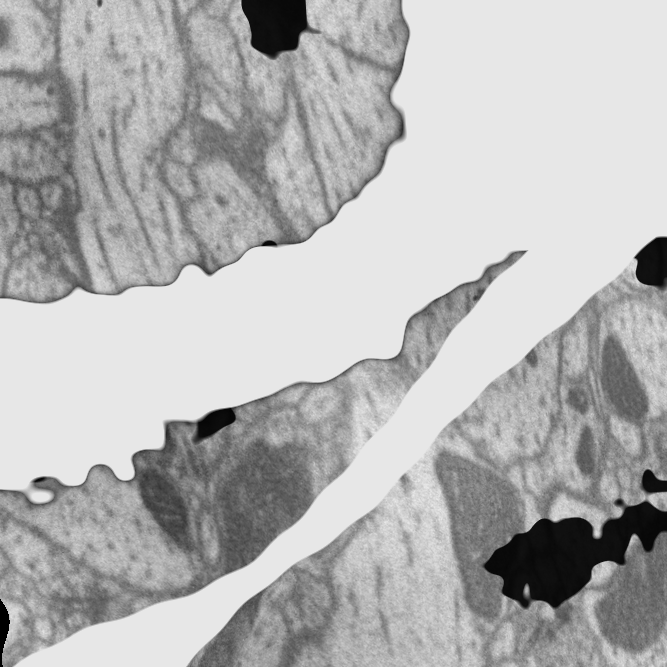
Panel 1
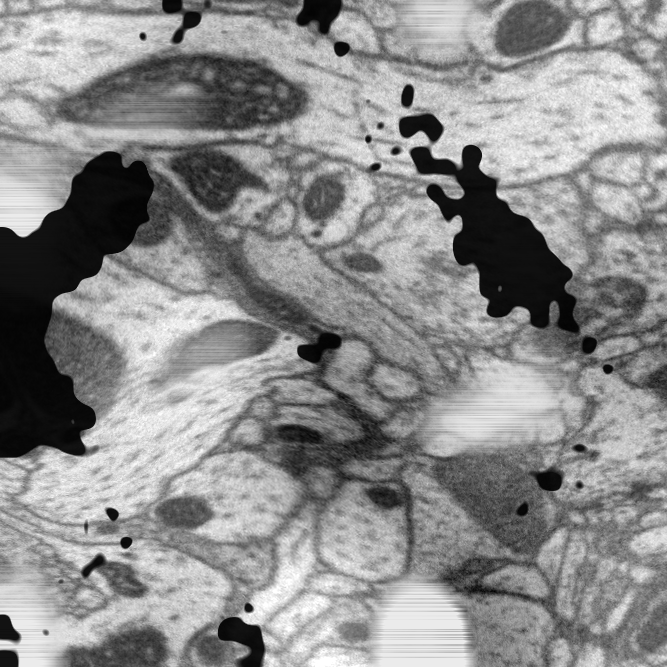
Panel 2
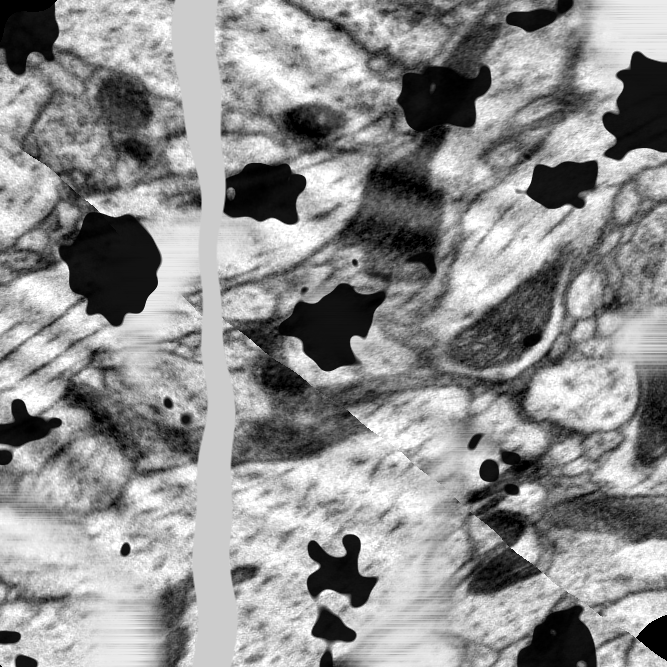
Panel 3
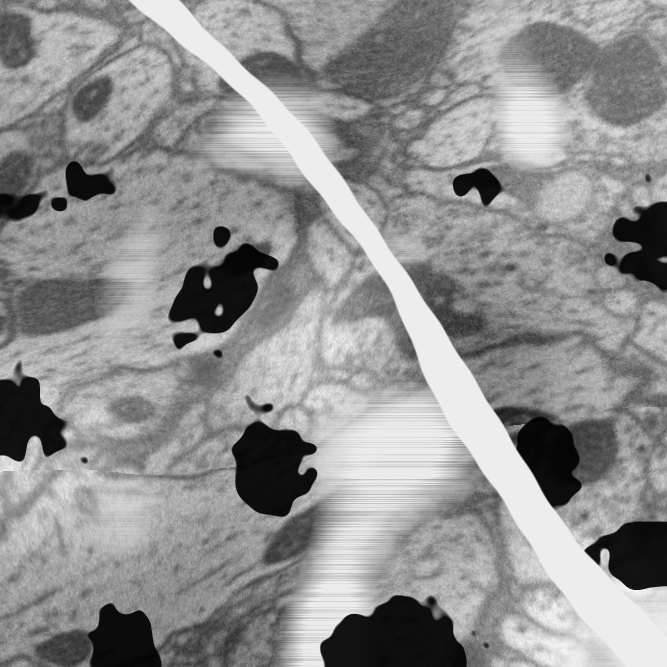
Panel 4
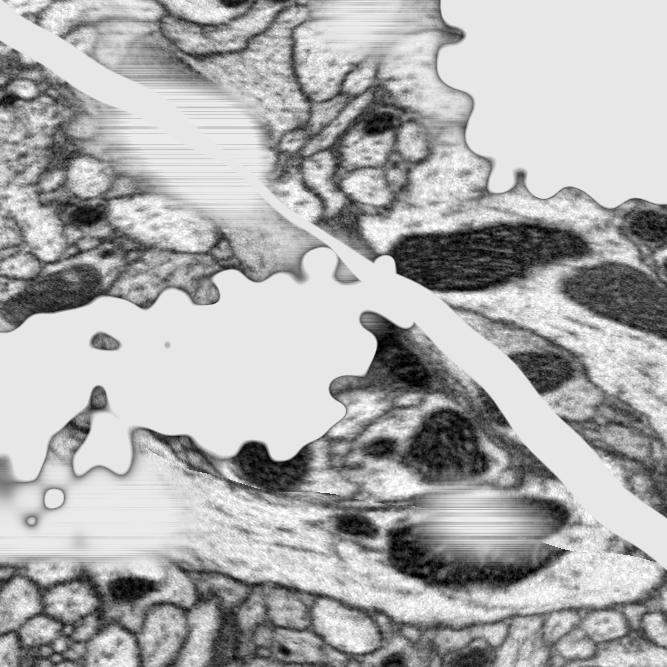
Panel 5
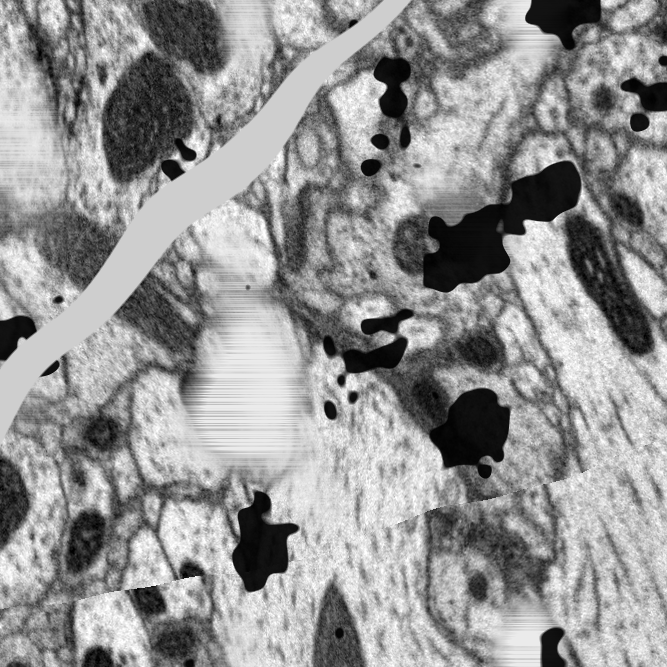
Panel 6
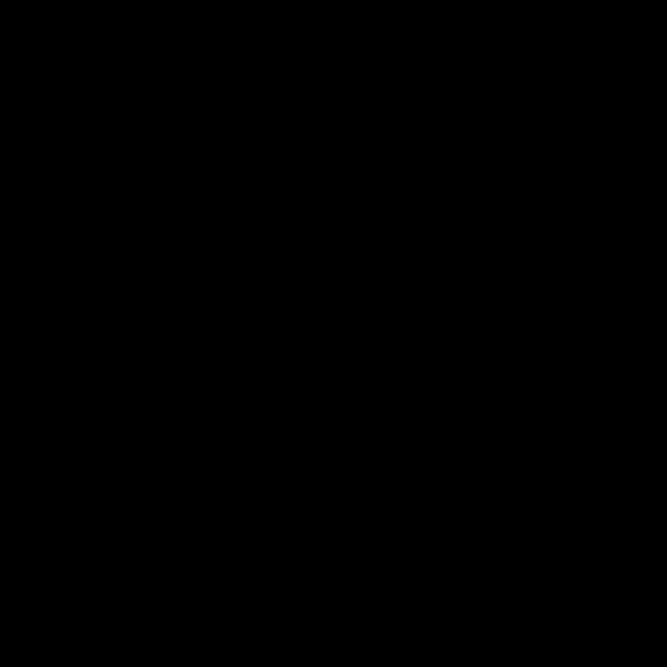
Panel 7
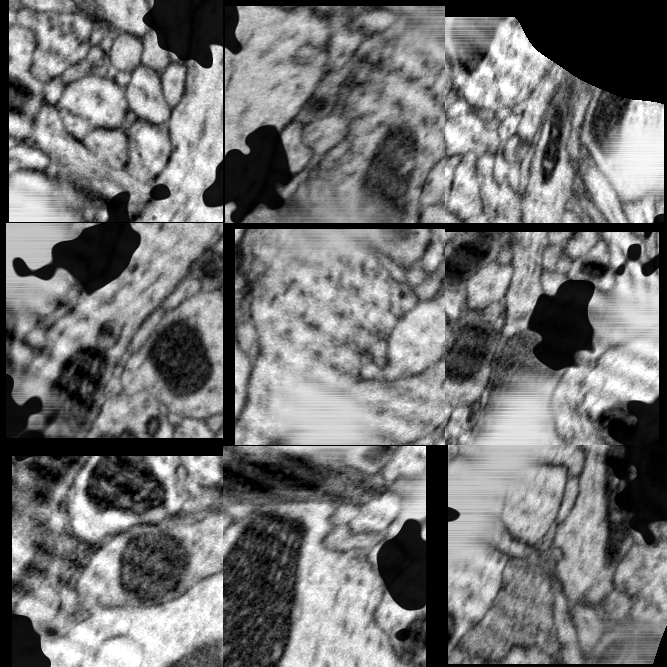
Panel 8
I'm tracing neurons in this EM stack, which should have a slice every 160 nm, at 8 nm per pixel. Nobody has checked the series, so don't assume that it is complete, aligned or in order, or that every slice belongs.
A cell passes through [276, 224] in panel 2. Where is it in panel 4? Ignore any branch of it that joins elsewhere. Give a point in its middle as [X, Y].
[293, 422]

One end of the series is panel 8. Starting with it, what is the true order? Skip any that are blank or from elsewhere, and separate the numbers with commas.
8, 5, 2, 4, 6, 3, 1

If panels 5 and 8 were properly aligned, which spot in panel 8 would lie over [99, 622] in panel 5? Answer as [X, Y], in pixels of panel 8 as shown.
[116, 95]

